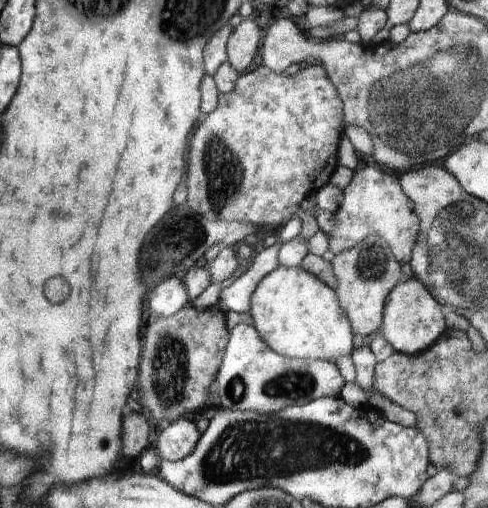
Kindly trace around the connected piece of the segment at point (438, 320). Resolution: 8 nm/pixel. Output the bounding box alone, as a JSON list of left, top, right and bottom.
[382,277,447,356]

